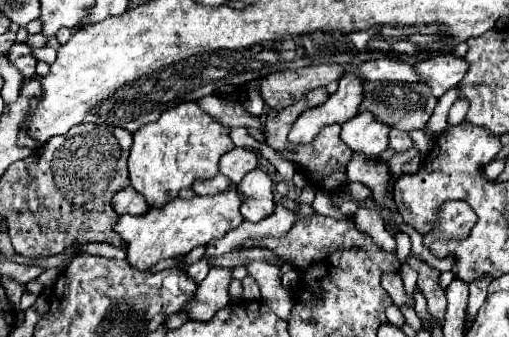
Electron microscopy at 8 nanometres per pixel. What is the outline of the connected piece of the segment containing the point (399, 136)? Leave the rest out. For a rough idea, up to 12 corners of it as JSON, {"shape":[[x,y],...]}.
{"shape":[[391,129],[389,147],[401,153],[413,147],[409,133]]}

